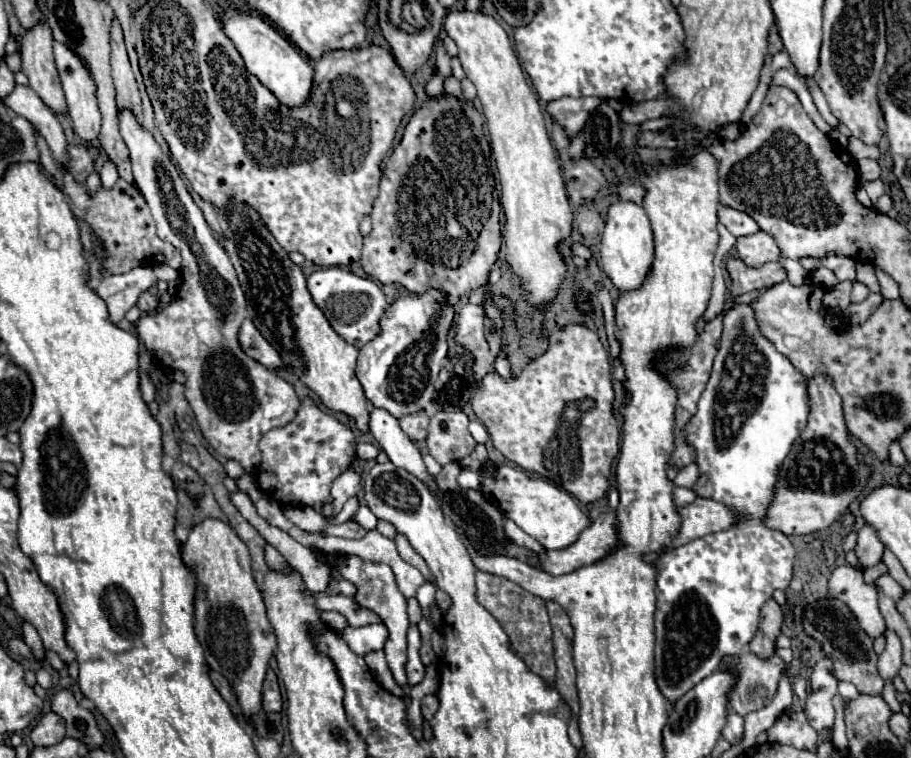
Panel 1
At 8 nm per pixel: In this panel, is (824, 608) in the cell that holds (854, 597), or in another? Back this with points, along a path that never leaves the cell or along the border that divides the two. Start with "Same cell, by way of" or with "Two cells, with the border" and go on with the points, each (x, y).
Two cells, with the border (828, 596), (844, 601), (855, 614), (855, 617), (857, 617), (859, 625), (874, 638)

